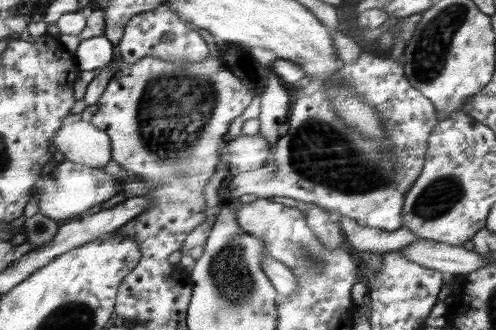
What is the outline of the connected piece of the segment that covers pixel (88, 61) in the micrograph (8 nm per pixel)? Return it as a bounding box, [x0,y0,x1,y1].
[75,36,114,71]

